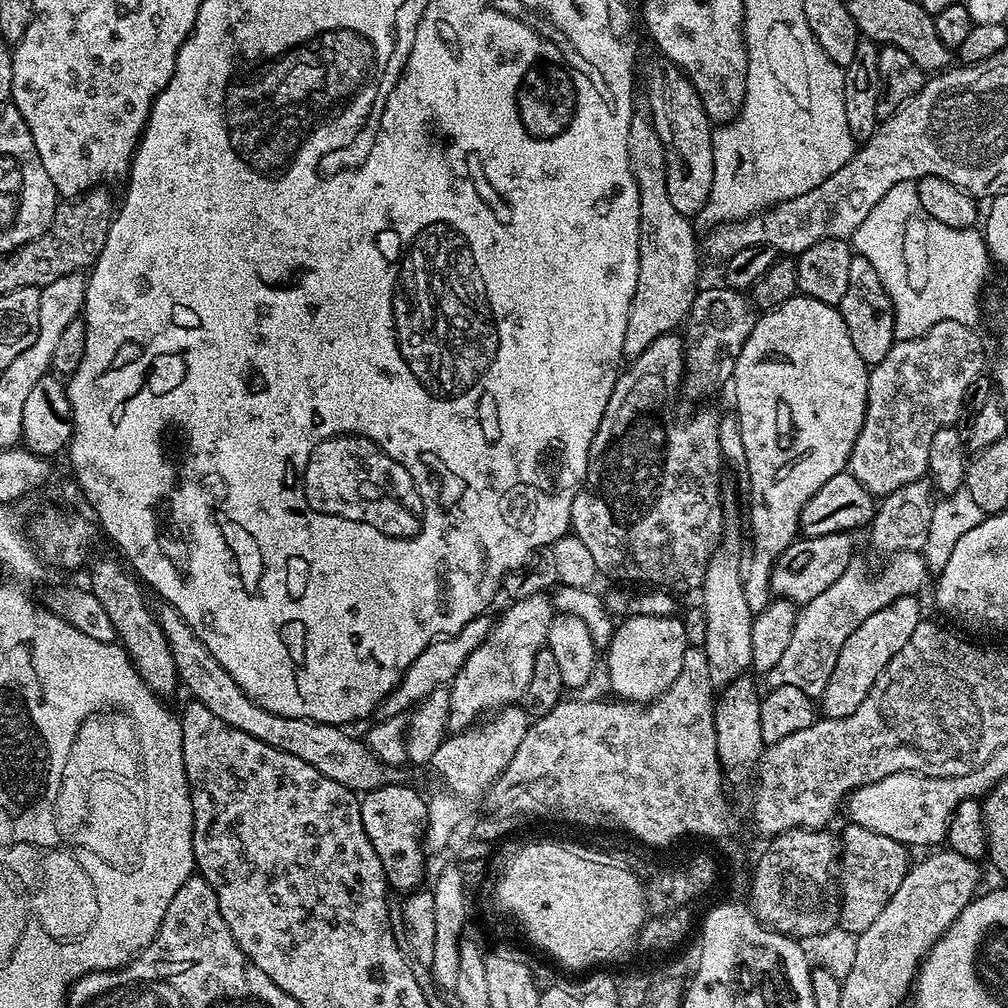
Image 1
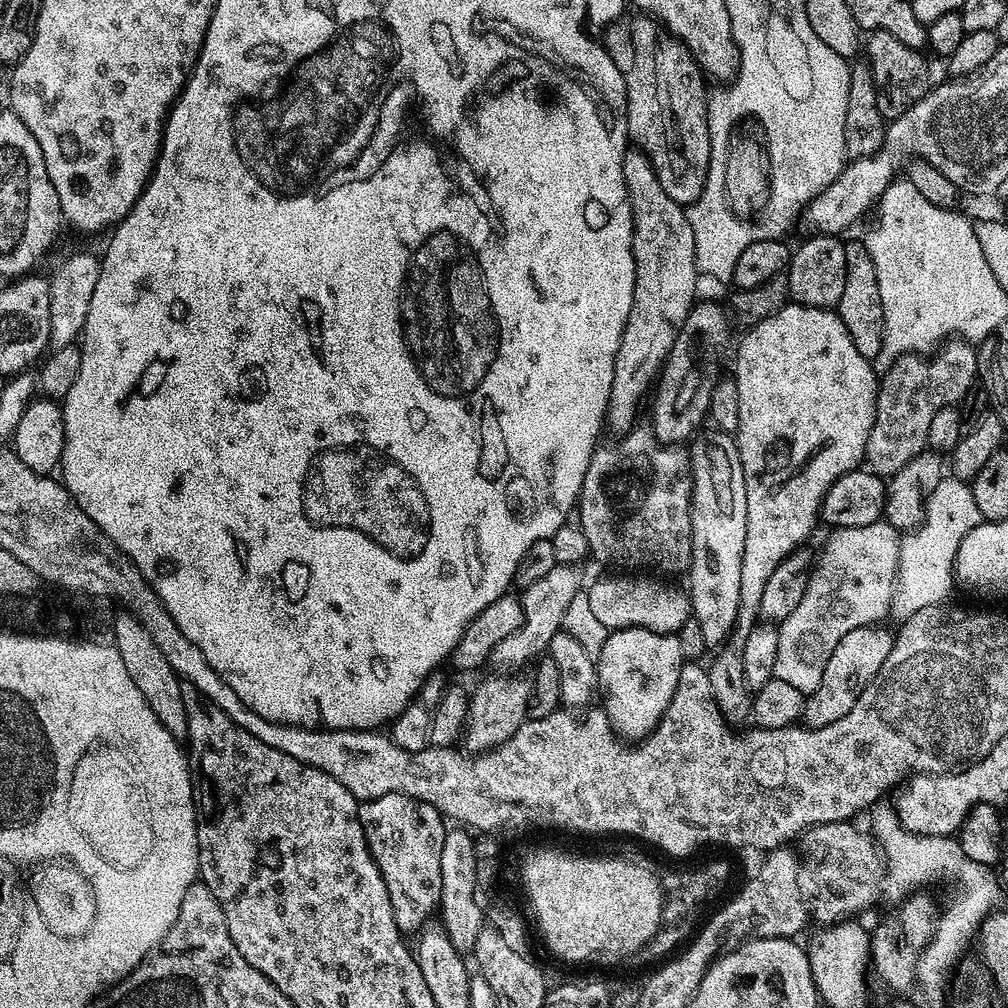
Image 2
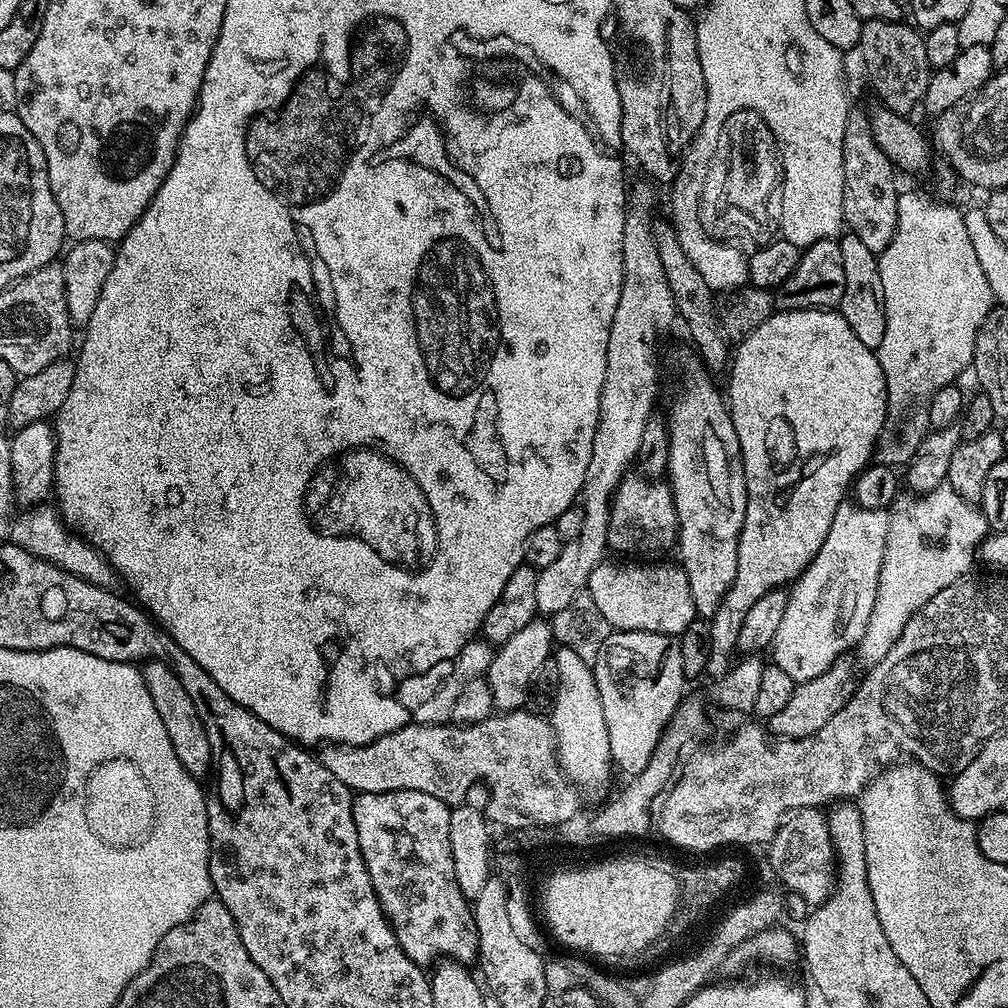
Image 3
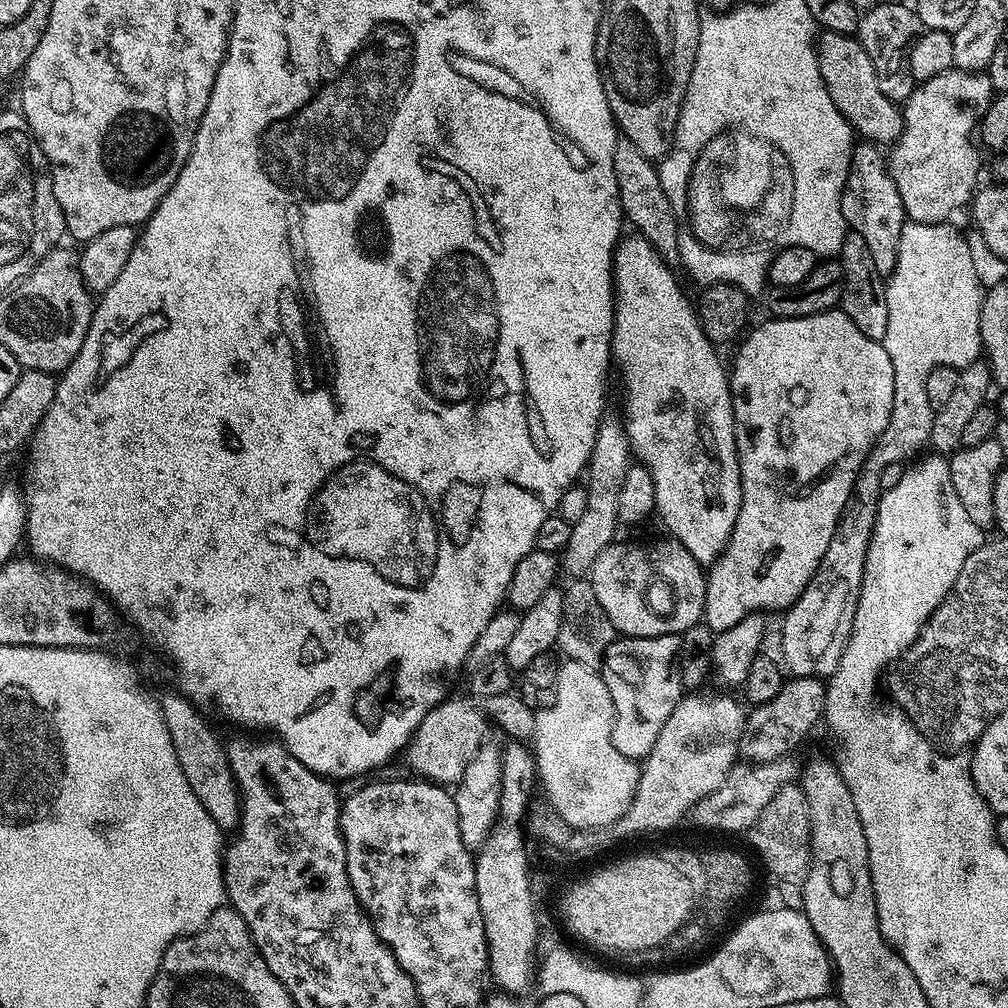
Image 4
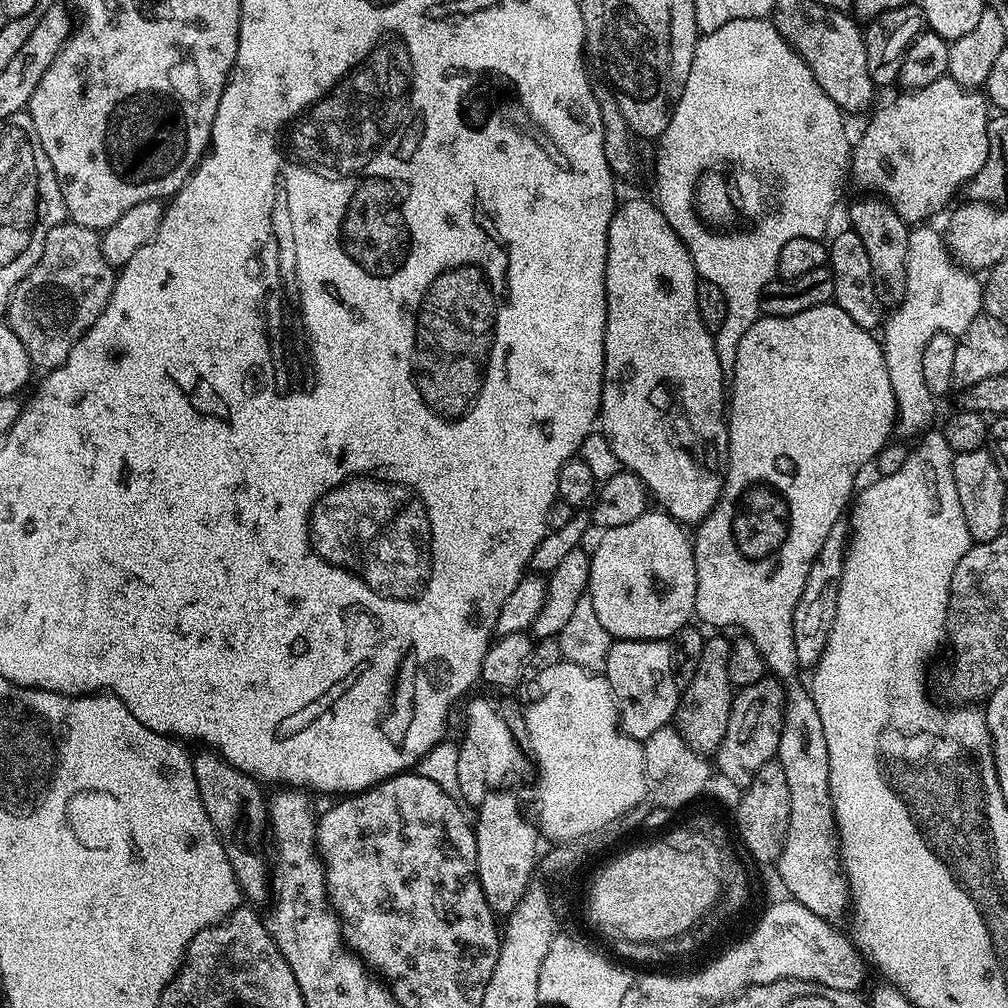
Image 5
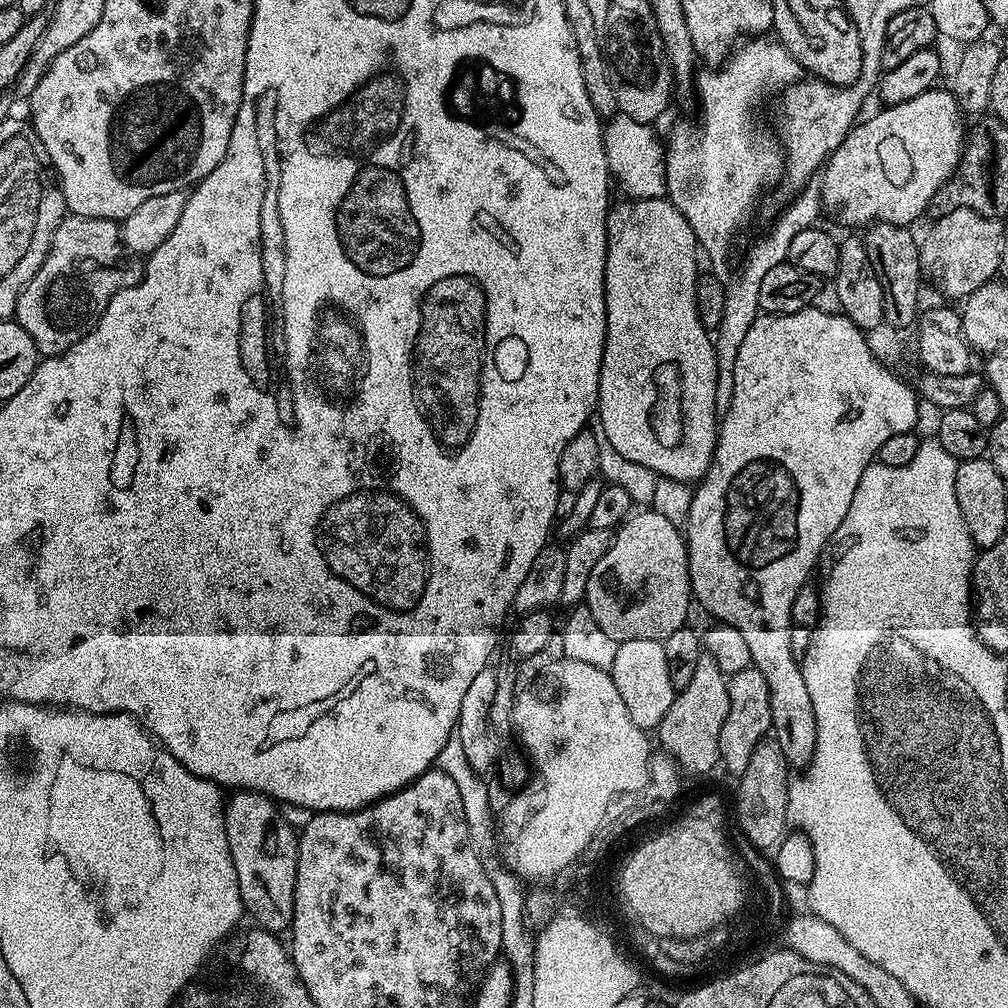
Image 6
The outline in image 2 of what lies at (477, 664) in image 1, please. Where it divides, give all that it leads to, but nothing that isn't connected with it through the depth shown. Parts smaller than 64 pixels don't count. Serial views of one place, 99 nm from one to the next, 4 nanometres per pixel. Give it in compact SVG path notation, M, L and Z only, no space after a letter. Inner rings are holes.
M557 563L550 574L538 578L529 588L523 589L522 599L524 602L524 624L510 638L503 642L498 642L496 651L492 653L491 663L495 664L520 664L523 660L531 661L539 657L548 647L548 643L554 638L554 634L561 631L566 606L570 606L570 601L582 590L580 584L579 567L570 564Z

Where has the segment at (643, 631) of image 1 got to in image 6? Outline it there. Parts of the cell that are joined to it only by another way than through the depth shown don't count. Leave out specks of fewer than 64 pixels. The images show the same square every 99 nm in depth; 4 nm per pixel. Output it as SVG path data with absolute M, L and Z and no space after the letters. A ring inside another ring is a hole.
M658 640L619 641L610 671L614 686L618 686L618 694L622 694L622 702L626 702L626 714L630 714L634 726L645 730L659 729L677 693L674 686L670 686L670 669L666 667L663 643Z

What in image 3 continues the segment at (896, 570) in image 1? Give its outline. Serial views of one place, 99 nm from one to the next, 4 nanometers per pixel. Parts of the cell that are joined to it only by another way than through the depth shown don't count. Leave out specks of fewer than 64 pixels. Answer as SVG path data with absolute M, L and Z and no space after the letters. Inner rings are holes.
M855 502L840 504L822 550L814 554L810 566L791 585L778 634L772 639L770 660L796 685L826 674L832 663L841 659L847 648L855 649L866 634L891 521L883 508L865 508Z

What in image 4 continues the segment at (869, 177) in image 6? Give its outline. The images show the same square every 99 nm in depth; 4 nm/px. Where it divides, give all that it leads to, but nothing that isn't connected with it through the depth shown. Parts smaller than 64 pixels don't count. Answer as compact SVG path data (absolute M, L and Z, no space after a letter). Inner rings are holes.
M954 66L938 78L917 83L910 98L903 101L904 125L900 137L887 149L886 163L911 223L943 224L971 201L980 176L981 149L974 133L993 96L987 71L963 72Z

